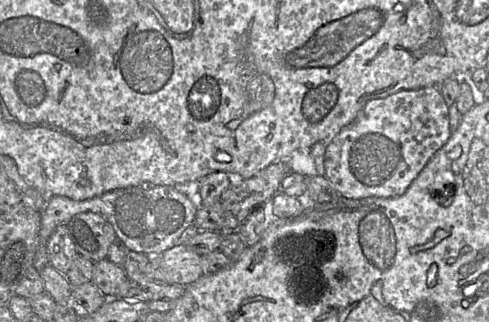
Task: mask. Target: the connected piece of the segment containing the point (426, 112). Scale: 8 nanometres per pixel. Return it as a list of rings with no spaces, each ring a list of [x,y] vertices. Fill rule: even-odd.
[[[438,86],[400,90],[388,97],[368,101],[356,119],[327,142],[324,155],[325,177],[347,199],[399,197],[450,136],[448,105]]]

